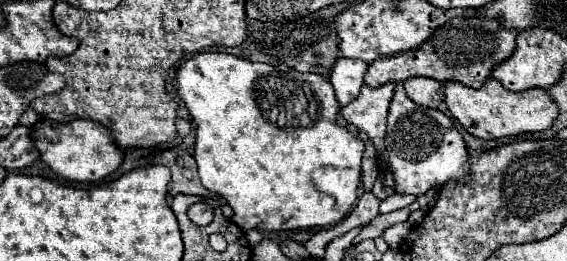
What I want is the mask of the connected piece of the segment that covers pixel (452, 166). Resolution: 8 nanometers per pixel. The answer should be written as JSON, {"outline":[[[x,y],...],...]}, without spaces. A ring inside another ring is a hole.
{"outline":[[[403,83],[395,87],[395,95],[391,99],[385,149],[395,177],[395,191],[401,195],[421,195],[431,187],[445,185],[449,181],[465,185],[471,179],[469,151],[455,123],[443,111],[421,107],[411,101],[403,89]]]}

